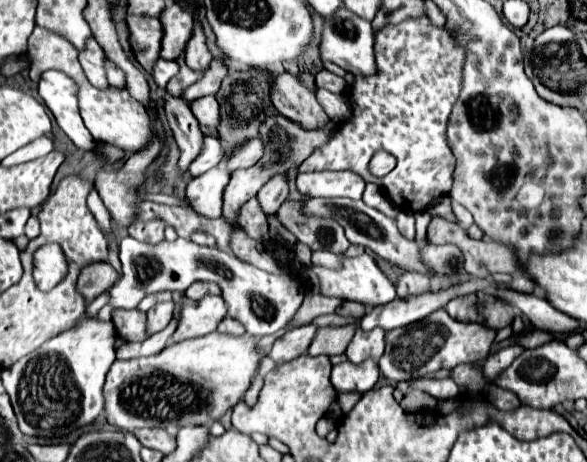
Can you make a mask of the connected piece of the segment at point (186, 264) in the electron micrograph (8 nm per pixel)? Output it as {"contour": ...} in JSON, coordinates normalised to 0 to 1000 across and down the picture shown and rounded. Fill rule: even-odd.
{"contour":[[[211,513],[204,526],[204,569],[211,582],[208,604],[187,626],[187,660],[204,669],[232,669],[232,660],[256,634],[317,630],[317,621],[330,608],[365,608],[378,626],[388,682],[405,690],[426,725],[446,729],[477,716],[518,652],[518,630],[514,617],[508,617],[508,600],[487,587],[474,595],[453,591],[419,565],[409,565],[395,548],[371,535],[344,535],[310,513],[300,522],[279,517],[266,530],[228,513]]]}

